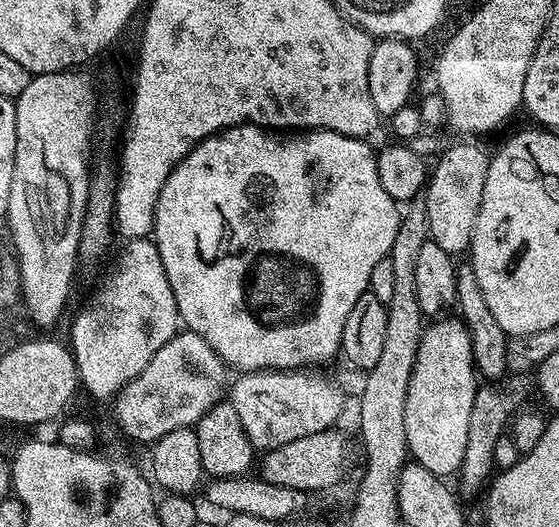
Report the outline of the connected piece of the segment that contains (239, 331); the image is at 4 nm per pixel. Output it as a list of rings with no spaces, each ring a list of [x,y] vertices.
[[[248,123],[233,125],[199,142],[171,171],[167,183],[163,183],[163,191],[159,191],[159,203],[155,207],[151,237],[157,242],[163,271],[175,295],[177,316],[180,324],[188,332],[203,338],[230,370],[308,370],[310,367],[327,366],[325,364],[333,356],[341,353],[343,323],[347,315],[351,315],[351,307],[355,307],[357,300],[367,292],[375,263],[389,256],[401,222],[398,202],[393,201],[379,183],[377,153],[369,144],[368,140],[360,137],[339,135],[326,129],[297,131],[290,135]]]

